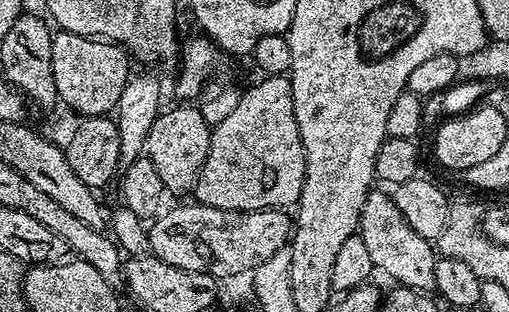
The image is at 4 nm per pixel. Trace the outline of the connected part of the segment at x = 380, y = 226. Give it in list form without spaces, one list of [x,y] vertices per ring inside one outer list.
[[[369,191],[360,208],[360,215],[356,218],[356,231],[361,237],[368,257],[371,258],[374,269],[378,273],[386,272],[400,287],[428,293],[435,282],[434,245],[419,234],[415,234],[415,230],[411,230],[388,191],[377,191]]]

